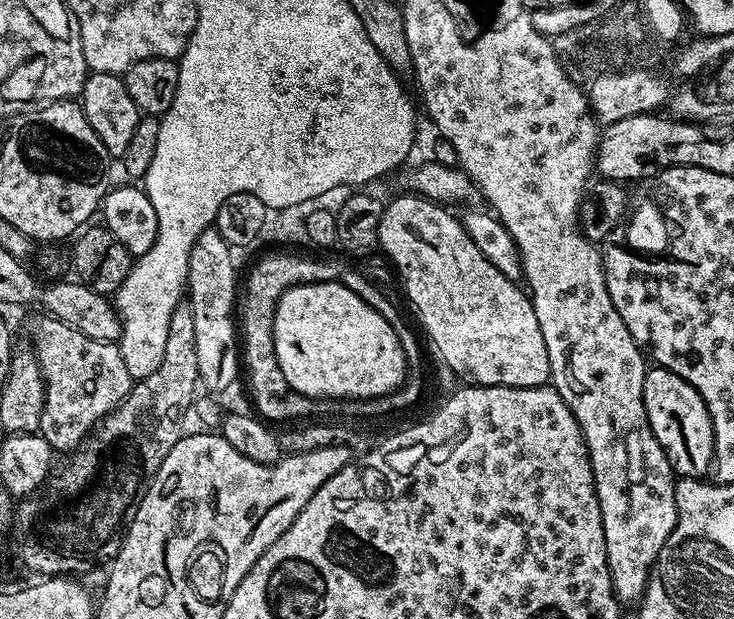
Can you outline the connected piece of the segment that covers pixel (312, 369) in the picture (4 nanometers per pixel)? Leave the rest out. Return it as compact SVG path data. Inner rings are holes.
M336 278L330 282L297 282L293 288L292 285L285 287L274 314L274 354L286 382L295 392L329 402L359 402L389 396L405 383L404 375L410 371L398 334L394 334L390 322Z

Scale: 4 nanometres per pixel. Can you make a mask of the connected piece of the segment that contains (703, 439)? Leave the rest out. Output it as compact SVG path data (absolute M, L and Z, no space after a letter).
M652 366L644 373L644 405L650 430L654 430L654 438L658 438L658 446L662 446L673 473L680 478L707 477L714 459L714 434L710 414L698 390L678 374Z

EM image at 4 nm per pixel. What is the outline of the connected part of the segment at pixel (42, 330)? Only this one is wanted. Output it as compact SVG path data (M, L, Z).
M43 319L32 328L33 345L31 344L36 366L44 378L44 409L39 435L44 436L49 446L57 453L67 453L69 450L75 450L87 438L89 432L128 397L134 381L130 370L126 370L119 343L91 340L86 338L86 334L74 330L60 320Z

